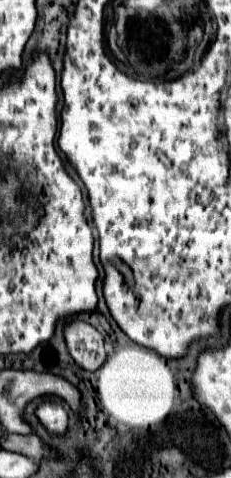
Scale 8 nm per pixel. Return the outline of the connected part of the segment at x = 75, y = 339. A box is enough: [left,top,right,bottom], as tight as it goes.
[63,321,105,371]

